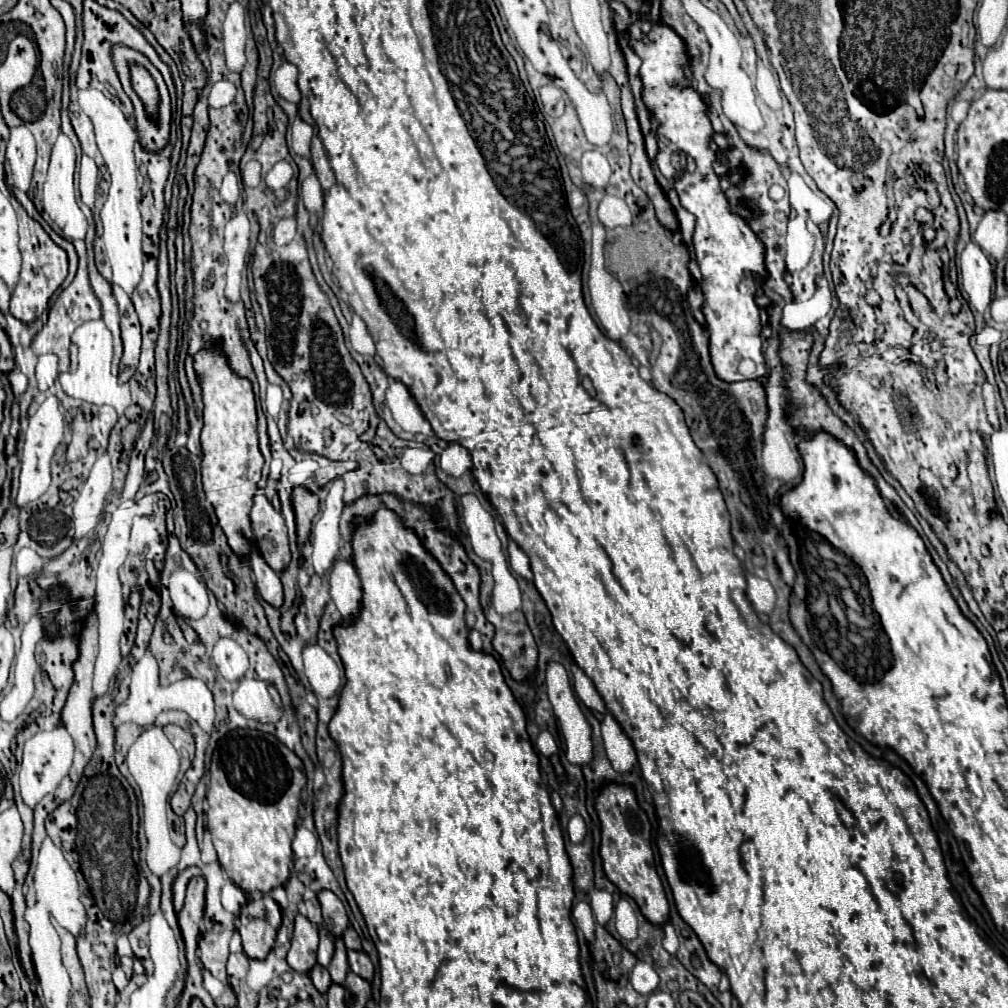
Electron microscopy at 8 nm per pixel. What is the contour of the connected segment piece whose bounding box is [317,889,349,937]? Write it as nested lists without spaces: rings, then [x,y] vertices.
[[[319,891],[317,893],[319,897],[319,903],[321,903],[321,909],[323,909],[323,923],[325,927],[335,935],[335,937],[341,937],[349,919],[347,919],[347,911],[343,907],[343,903],[337,899],[337,895],[333,891]]]

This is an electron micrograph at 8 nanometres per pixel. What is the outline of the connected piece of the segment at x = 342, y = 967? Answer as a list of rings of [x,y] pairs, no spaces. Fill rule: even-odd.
[[[335,939],[335,953],[333,953],[333,959],[329,963],[329,973],[331,973],[331,979],[335,983],[343,983],[347,971],[349,971],[349,963],[347,963],[347,947],[343,943],[343,939]]]

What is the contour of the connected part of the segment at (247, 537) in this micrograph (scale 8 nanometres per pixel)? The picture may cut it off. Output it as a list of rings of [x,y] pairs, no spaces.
[[[219,341],[211,347],[203,347],[195,355],[193,369],[197,373],[197,381],[203,393],[203,431],[201,431],[203,489],[207,499],[215,507],[215,515],[233,551],[237,551],[237,555],[249,555],[255,549],[249,511],[265,463],[259,451],[257,407],[255,407],[253,385],[249,379],[239,377],[231,369],[229,359],[223,353]]]

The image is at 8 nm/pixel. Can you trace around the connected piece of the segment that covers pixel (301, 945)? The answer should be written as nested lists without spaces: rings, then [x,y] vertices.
[[[295,917],[295,933],[291,939],[291,949],[287,953],[287,963],[301,973],[309,973],[309,969],[317,963],[315,953],[319,945],[319,927],[313,925],[307,917]]]

